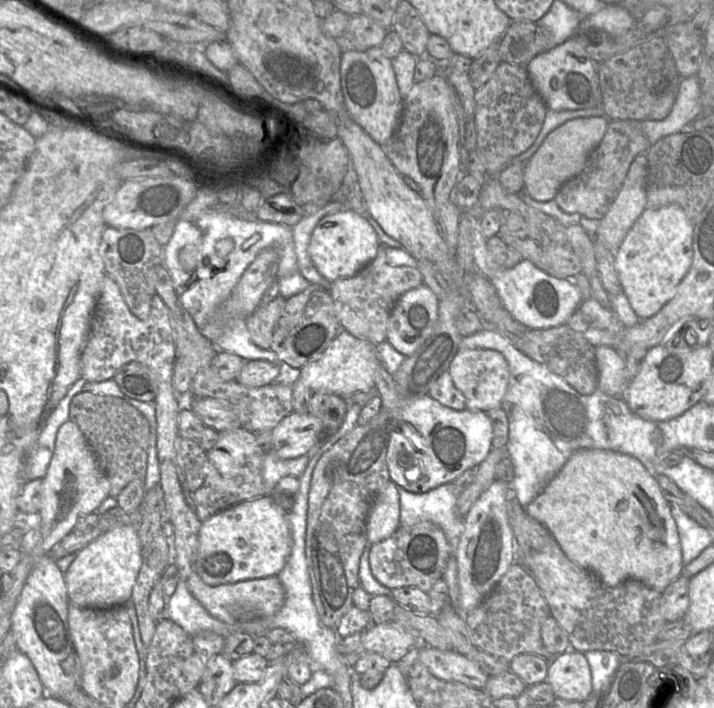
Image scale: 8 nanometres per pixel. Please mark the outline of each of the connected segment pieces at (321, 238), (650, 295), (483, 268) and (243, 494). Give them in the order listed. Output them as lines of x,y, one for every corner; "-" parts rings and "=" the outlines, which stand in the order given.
344,210
323,217
315,226
308,246
308,254
320,275
332,283
357,274
377,256
380,241
365,216
=
676,204
646,208
635,221
614,254
614,266
621,288
640,320
660,311
675,295
693,259
694,222
=
471,214
471,244
478,276
484,276
491,282
507,312
529,329
546,329
566,324
583,302
579,289
569,280
554,277
527,259
522,259
510,269
495,268
487,248
487,239
479,225
478,218
=
239,427
219,432
218,436
213,448
206,452
204,483
192,494
195,513
202,523
220,511
265,494
262,467
266,452
257,445
257,433

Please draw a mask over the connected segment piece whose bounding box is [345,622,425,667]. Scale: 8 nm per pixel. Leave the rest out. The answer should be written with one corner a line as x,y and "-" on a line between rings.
395,622
371,625
362,636
361,644
353,653
346,655
346,664
353,667
363,653
377,653
386,658
391,664
398,662
411,649
425,646
419,637

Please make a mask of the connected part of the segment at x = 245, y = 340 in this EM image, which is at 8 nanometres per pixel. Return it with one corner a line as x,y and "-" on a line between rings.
232,320
227,330
215,341
215,346
220,351
243,358
246,362
265,360
279,363
278,357
272,350
264,350
254,344
247,329
246,320

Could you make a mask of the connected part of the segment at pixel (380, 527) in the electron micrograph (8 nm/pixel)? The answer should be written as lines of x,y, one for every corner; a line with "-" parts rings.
390,479
375,495
366,521
369,545
391,536
399,527
400,499
397,485

